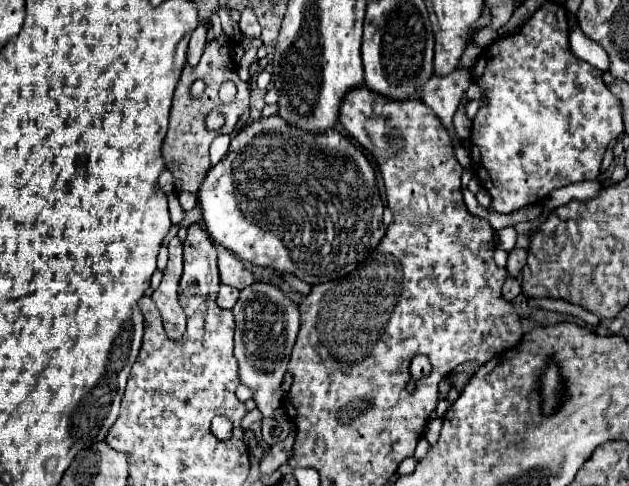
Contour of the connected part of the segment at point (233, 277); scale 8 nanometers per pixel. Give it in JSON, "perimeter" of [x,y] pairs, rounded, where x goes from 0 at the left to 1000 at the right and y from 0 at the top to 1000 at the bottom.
{"perimeter":[[[356,510],[347,514],[347,551],[350,551],[353,584],[375,588],[378,597],[410,580],[410,572],[391,551],[391,543],[382,531],[375,531],[369,519],[356,514]]]}

